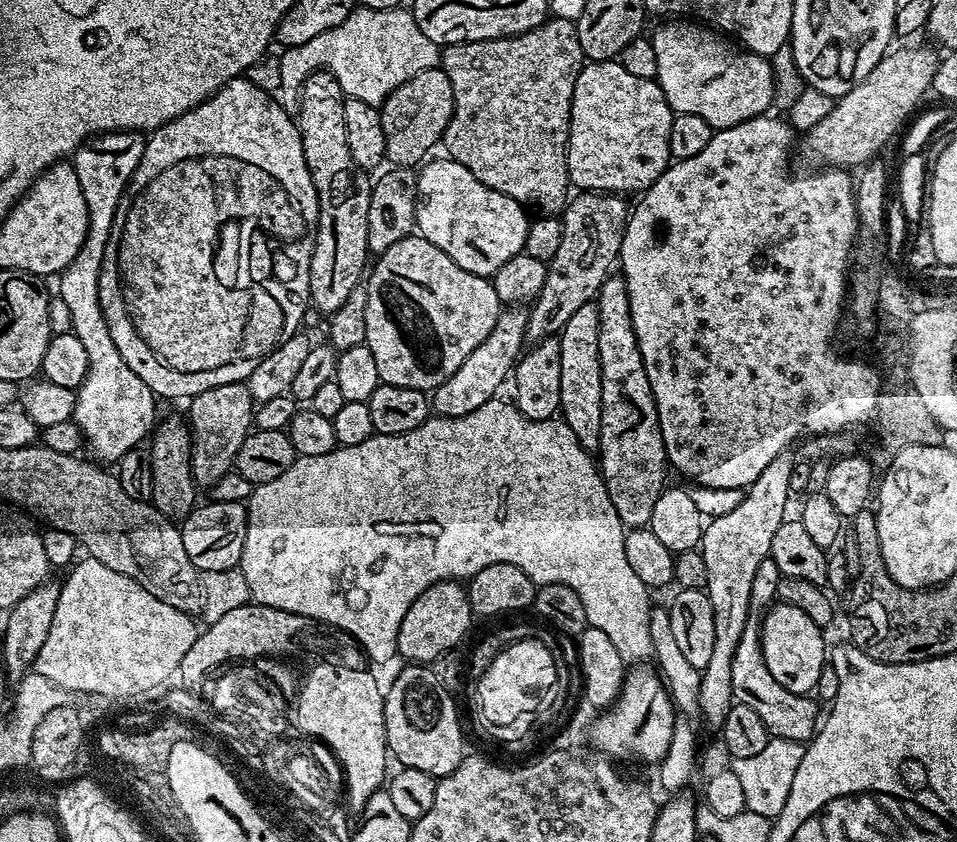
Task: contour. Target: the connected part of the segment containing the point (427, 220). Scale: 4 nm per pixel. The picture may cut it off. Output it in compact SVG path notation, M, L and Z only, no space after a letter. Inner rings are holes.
M451 158L443 159L429 159L419 169L416 177L415 231L434 242L434 246L458 262L462 270L490 278L503 263L510 262L510 258L524 251L529 213L514 198L478 182L466 166Z

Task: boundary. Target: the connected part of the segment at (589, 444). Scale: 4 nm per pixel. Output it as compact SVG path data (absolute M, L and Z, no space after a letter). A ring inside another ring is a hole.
M595 303L581 306L558 333L562 350L559 415L566 426L574 430L574 438L587 452L600 450L602 434L602 362L598 360L598 310Z

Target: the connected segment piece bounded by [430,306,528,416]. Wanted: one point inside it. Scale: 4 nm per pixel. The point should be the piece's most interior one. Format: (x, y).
(475, 382)

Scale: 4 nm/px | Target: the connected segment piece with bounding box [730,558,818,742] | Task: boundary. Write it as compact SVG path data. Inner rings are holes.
M771 558L763 560L758 565L758 571L754 574L754 583L750 589L750 606L752 608L748 611L746 630L742 630L738 650L734 650L733 669L730 670L732 699L737 704L750 706L750 710L755 710L758 718L762 718L762 722L766 722L769 737L778 740L807 742L812 739L818 728L817 701L811 695L786 690L782 686L782 682L778 682L778 678L774 678L774 674L770 674L770 670L766 670L766 658L762 654L760 621L764 613L777 603L776 591L780 578L778 566Z

